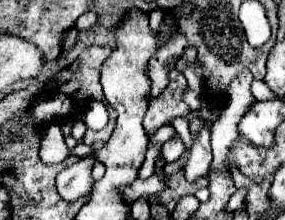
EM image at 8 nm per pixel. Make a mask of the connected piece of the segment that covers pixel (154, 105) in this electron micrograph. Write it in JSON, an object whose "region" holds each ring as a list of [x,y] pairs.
{"region":[[[176,68],[170,70],[168,78],[170,82],[162,92],[162,96],[158,96],[156,100],[150,100],[150,106],[146,110],[143,126],[147,134],[154,134],[154,130],[158,130],[162,124],[190,112],[188,104],[184,102],[184,94],[190,90],[186,78]]]}

